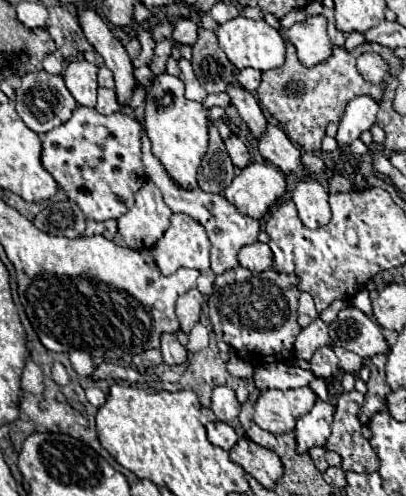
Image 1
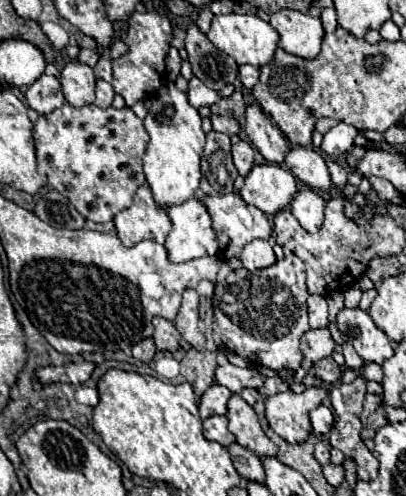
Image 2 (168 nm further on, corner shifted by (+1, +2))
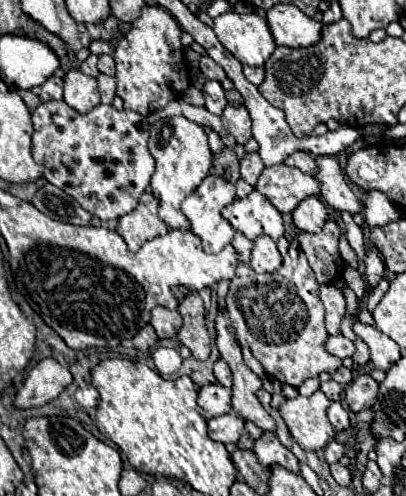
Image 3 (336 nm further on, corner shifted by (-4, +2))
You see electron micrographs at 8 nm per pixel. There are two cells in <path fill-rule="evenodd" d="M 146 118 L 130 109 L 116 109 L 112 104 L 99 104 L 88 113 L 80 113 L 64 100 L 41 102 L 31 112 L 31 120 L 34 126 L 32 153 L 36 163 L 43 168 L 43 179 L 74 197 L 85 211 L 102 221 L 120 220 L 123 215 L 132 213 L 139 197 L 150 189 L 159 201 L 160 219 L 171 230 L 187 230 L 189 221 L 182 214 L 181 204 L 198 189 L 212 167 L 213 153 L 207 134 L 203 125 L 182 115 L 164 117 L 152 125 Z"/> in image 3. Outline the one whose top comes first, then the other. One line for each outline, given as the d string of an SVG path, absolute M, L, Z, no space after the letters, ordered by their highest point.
M64 100L41 102L31 112L31 120L34 126L32 153L43 168L43 179L74 197L85 211L102 221L120 220L123 215L132 213L142 193L151 188L155 171L155 160L149 149L150 125L146 118L130 109L116 109L112 104L99 104L88 113L80 113Z
M182 115L164 117L149 127L149 149L155 160L155 171L151 179L151 192L159 201L158 215L168 227L187 230L189 221L182 214L181 204L194 193L208 176L212 167L213 153L210 150L204 126L186 119Z

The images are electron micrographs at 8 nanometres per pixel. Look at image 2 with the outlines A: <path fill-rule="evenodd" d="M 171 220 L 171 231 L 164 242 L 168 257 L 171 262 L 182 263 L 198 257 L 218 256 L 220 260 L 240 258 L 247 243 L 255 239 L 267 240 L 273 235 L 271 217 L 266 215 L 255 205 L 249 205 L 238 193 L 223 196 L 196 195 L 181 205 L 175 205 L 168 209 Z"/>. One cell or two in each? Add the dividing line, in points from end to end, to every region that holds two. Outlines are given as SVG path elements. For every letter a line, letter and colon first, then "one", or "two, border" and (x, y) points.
A: two, border (199, 195), (200, 200), (208, 211), (216, 233), (218, 240), (217, 254)

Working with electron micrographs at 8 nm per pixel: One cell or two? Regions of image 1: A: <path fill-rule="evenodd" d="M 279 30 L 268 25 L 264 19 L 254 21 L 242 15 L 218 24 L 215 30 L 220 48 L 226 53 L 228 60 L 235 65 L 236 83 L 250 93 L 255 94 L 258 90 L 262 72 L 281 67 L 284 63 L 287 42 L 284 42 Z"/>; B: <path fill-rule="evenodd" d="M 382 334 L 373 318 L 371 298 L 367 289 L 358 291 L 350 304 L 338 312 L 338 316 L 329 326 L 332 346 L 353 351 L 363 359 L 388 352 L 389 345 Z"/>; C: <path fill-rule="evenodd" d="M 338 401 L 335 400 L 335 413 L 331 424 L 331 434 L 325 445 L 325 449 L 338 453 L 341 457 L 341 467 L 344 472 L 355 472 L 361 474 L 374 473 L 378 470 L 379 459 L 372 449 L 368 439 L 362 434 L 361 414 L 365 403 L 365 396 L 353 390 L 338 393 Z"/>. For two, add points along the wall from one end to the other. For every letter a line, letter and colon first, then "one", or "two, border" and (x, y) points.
A: two, border (236, 71), (249, 66), (257, 68), (261, 72)
B: two, border (350, 304), (361, 310), (372, 318)
C: one

